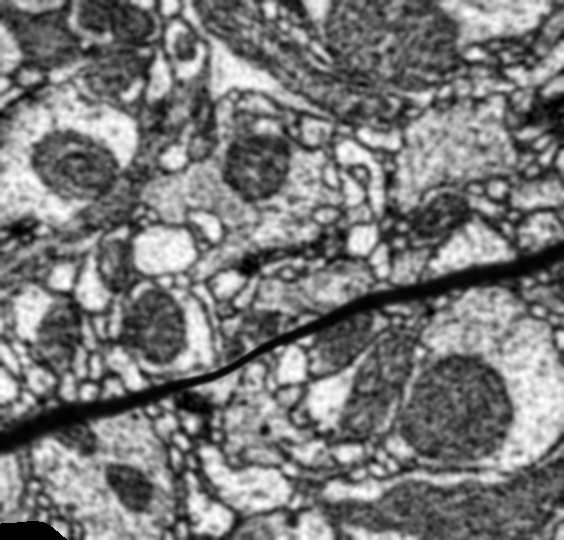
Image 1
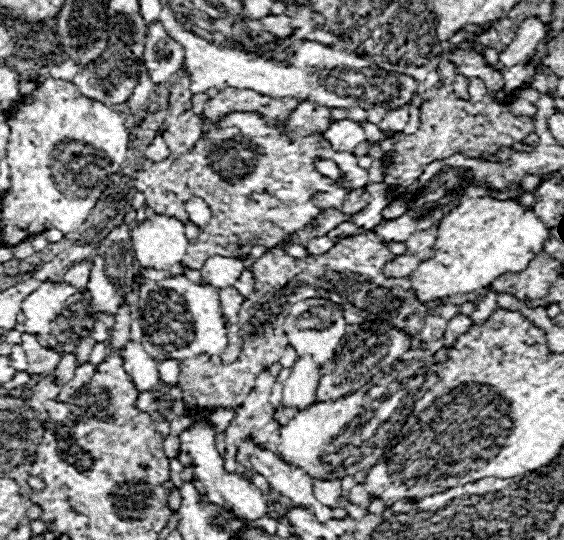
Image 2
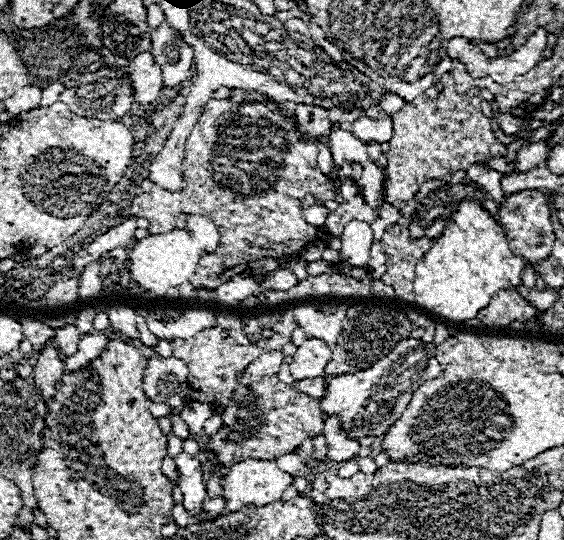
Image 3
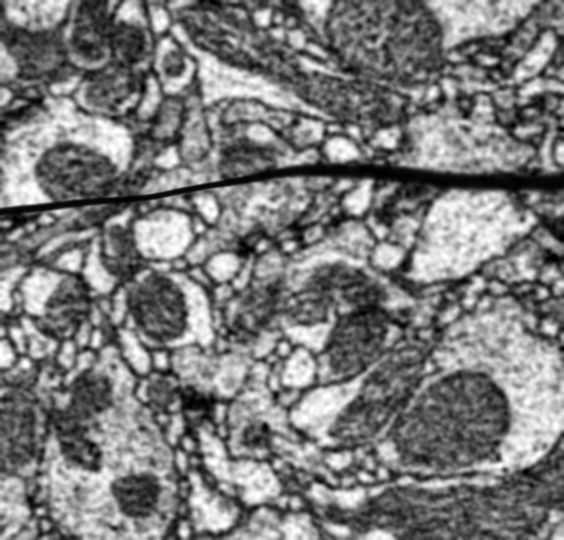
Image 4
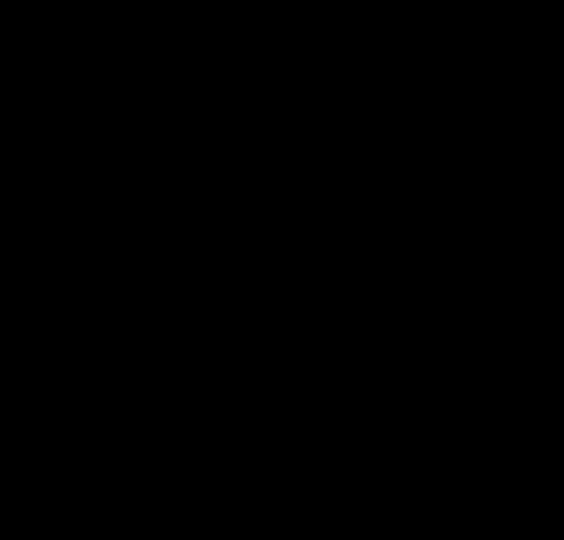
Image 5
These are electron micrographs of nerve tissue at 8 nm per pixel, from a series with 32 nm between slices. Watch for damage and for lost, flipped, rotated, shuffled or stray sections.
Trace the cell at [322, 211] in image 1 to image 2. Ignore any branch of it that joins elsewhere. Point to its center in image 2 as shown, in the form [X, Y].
[330, 200]

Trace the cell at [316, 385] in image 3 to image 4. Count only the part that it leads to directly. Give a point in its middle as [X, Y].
[287, 399]

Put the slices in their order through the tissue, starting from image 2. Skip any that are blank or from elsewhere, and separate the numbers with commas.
2, 4, 1, 3

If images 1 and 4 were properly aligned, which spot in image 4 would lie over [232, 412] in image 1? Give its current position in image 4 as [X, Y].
[234, 409]

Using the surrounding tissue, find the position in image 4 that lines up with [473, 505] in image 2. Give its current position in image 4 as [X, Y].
[469, 500]

